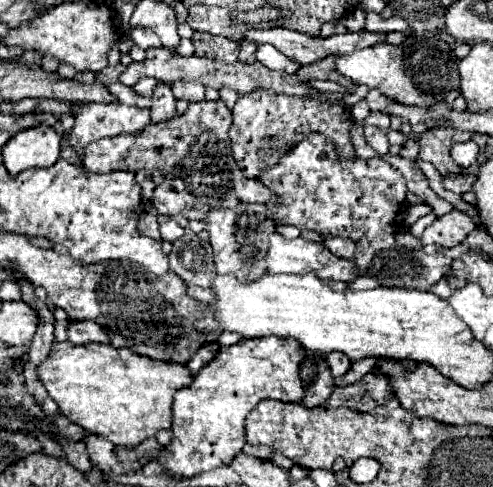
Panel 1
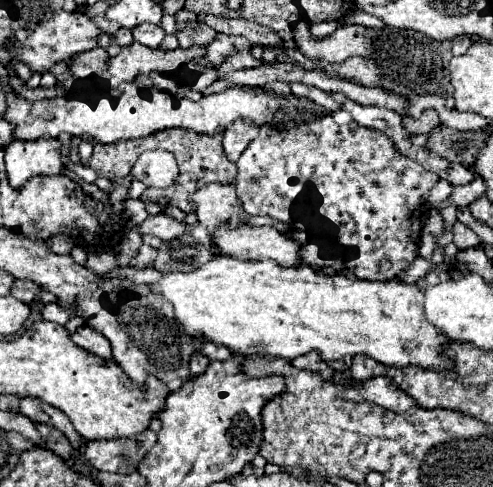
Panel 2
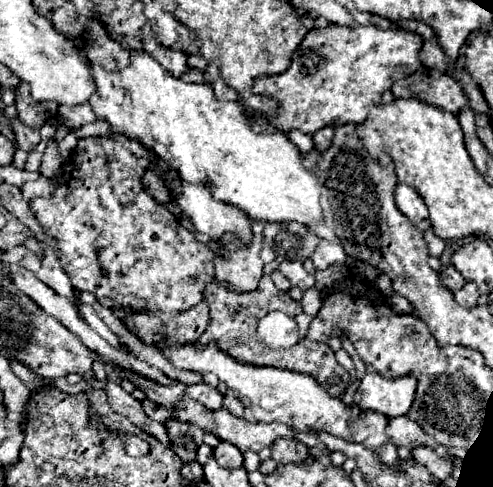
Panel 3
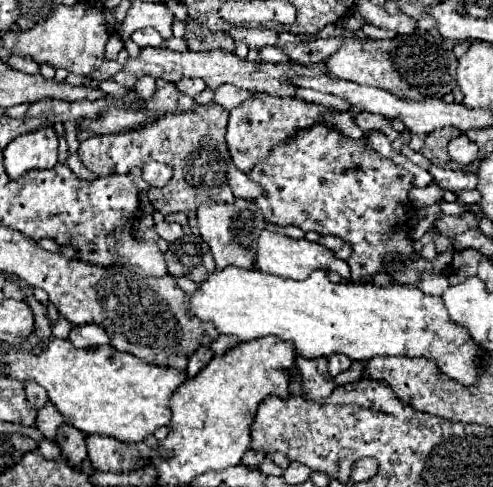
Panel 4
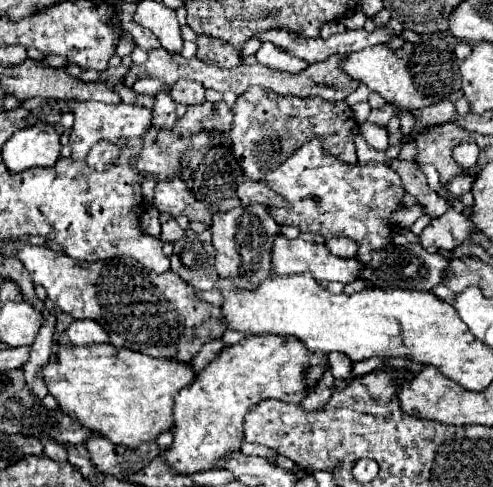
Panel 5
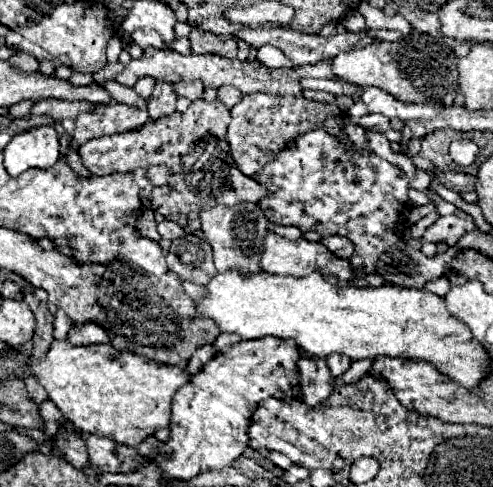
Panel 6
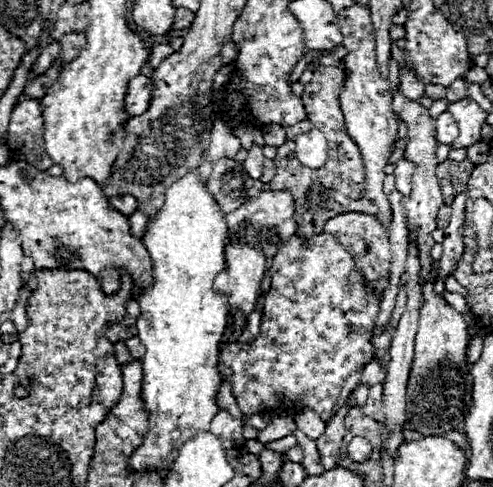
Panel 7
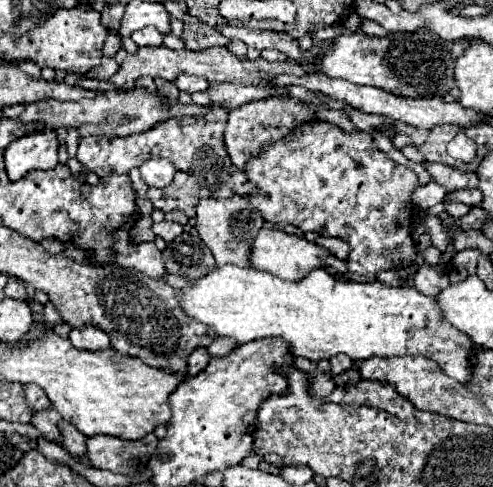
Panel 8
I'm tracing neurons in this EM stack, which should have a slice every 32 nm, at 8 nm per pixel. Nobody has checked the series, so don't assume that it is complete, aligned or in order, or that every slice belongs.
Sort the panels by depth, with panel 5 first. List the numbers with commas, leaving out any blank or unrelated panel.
5, 1, 6, 4, 8, 7, 3, 2

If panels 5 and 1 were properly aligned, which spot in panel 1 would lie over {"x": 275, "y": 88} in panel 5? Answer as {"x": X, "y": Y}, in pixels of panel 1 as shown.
{"x": 275, "y": 88}

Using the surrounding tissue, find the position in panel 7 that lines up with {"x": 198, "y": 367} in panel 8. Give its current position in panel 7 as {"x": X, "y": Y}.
{"x": 120, "y": 205}

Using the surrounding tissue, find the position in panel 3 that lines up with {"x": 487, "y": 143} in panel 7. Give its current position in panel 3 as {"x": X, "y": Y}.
{"x": 196, "y": 483}

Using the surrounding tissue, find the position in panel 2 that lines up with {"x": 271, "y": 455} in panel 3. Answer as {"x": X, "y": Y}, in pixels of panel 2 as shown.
{"x": 109, "y": 53}

